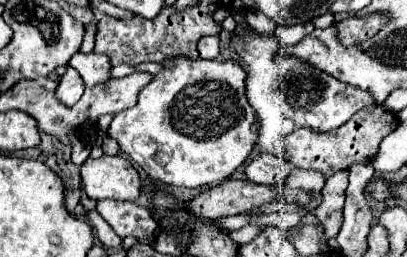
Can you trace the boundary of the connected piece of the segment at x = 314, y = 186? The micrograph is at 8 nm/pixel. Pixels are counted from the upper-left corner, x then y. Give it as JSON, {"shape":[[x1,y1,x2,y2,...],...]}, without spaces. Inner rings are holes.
{"shape":[[295,167,287,186,294,189,302,189,304,191,320,192,323,188,323,175,315,173,315,171,307,171,307,169,299,169]]}

